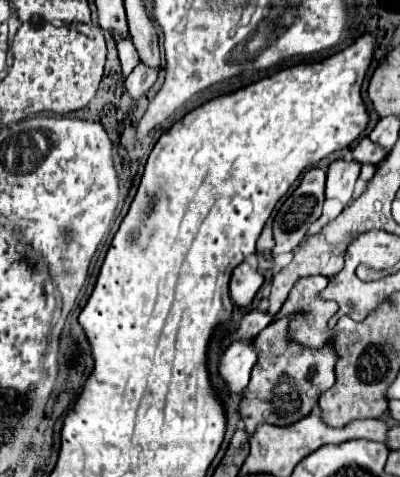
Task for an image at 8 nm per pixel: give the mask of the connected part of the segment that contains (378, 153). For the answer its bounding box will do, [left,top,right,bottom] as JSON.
[353,137,383,165]

